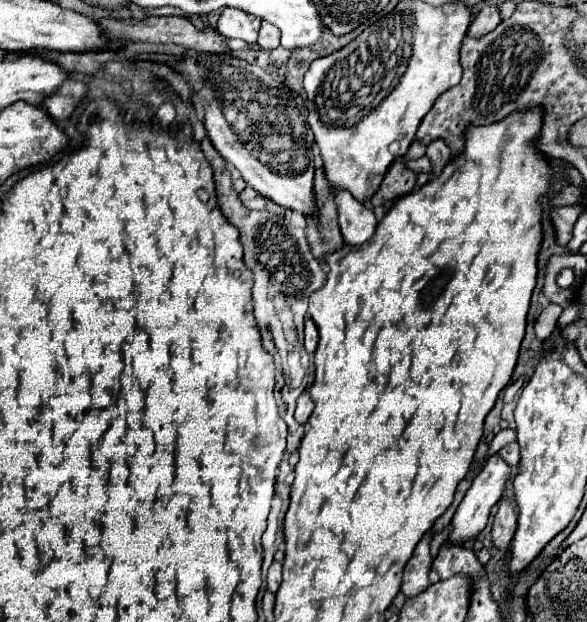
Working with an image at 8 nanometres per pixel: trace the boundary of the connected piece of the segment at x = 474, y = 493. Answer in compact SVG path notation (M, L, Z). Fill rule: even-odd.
M500 454L490 456L488 462L484 464L484 468L474 478L470 490L466 492L464 500L460 502L460 506L458 506L458 510L456 510L456 514L452 518L452 526L454 526L454 530L450 532L450 542L452 544L464 544L466 540L470 540L470 538L474 538L474 536L478 536L482 532L482 528L488 522L490 510L502 498L502 492L504 492L508 480L510 480L510 466L506 464L506 460Z

